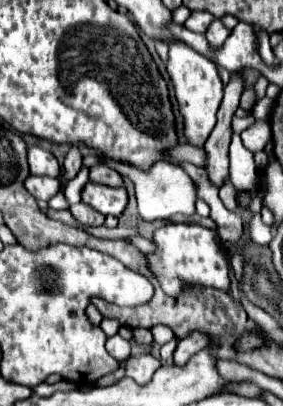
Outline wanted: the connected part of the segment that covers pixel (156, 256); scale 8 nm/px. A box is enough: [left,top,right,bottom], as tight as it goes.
[146,223,230,297]

